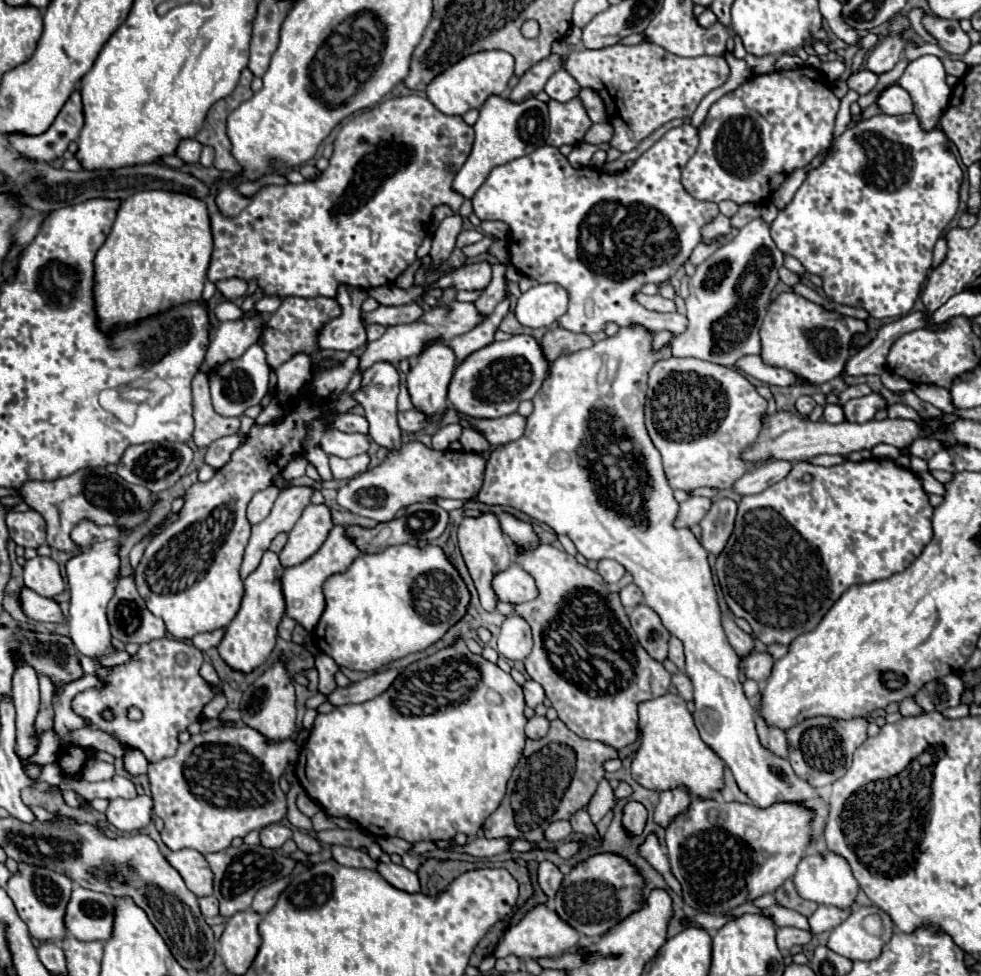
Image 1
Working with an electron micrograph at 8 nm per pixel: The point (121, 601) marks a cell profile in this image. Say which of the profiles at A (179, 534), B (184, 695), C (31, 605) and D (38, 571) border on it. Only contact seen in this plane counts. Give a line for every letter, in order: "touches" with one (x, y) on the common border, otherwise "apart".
A: touches (147, 607)
B: touches (153, 640)
C: apart
D: apart

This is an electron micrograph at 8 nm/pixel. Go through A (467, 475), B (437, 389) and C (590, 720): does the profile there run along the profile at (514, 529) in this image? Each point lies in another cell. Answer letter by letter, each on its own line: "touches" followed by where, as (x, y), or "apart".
A: apart
B: apart
C: touches (526, 547)

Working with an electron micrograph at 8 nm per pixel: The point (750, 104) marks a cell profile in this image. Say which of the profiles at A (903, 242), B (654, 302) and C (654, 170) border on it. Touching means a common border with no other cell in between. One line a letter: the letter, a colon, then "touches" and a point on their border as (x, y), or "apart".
A: touches (829, 144)
B: apart
C: touches (682, 171)

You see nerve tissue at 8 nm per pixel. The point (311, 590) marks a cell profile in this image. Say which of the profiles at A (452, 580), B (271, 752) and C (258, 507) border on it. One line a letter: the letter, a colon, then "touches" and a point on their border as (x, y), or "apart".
A: touches (323, 592)
B: apart
C: apart

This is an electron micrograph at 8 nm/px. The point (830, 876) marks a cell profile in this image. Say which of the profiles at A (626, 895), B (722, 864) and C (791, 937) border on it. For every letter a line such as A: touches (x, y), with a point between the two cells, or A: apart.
A: apart
B: touches (798, 863)
C: apart

